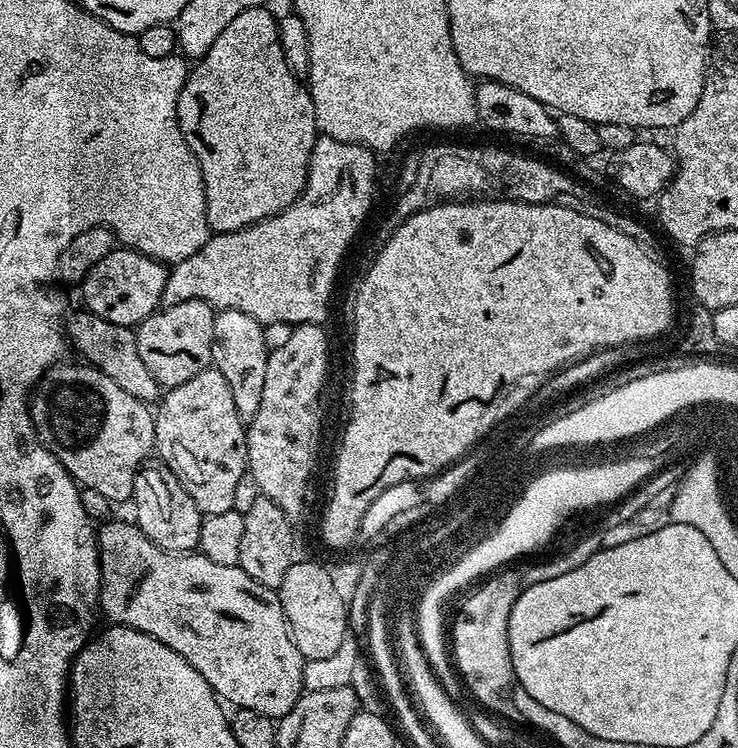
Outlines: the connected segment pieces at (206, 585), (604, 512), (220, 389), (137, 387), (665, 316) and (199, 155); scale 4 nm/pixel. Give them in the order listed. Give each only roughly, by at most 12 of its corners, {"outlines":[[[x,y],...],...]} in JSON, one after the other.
{"outlines":[[[135,523],[98,528],[99,611],[233,709],[305,691],[277,589]],[[681,465],[575,508],[536,560],[584,563],[673,526]],[[215,366],[167,389],[155,455],[204,516],[230,510],[248,433]],[[87,310],[67,317],[83,359],[126,394],[152,402],[161,385],[135,331]],[[472,198],[352,312],[320,536],[473,447],[503,384],[672,320],[607,219]],[[242,10],[178,126],[213,233],[277,216],[318,135],[278,20]]]}

